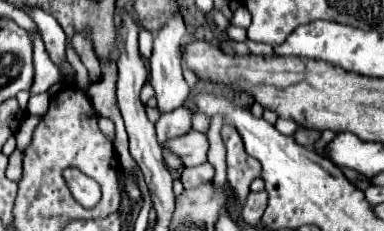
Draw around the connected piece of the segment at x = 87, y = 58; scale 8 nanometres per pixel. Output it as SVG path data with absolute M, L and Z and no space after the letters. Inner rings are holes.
M74 35L72 41L70 41L70 47L76 51L76 55L80 57L80 61L88 69L90 81L96 83L100 79L100 65L98 65L98 59L94 55L94 49L92 49L90 39L86 39L84 35Z

